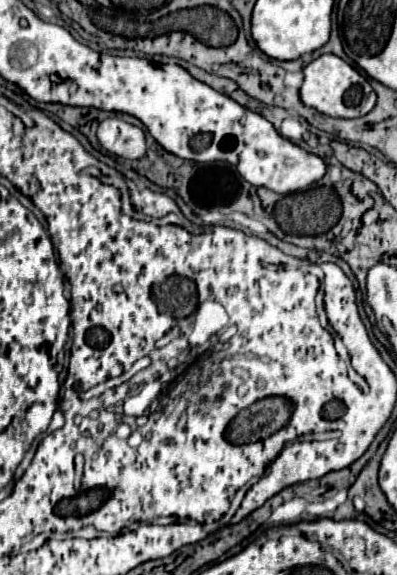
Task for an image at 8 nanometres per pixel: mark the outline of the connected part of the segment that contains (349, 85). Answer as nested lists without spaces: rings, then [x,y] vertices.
[[[320,55],[304,67],[304,83],[300,87],[300,99],[304,105],[338,119],[364,117],[376,105],[376,91],[370,87],[350,63],[336,55]]]

